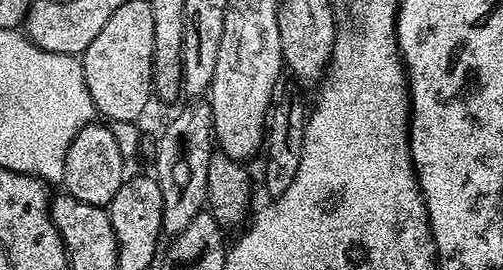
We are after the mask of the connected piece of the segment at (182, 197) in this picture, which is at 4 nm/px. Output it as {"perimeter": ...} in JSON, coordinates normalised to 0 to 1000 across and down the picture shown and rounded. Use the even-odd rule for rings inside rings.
{"perimeter":[[[384,363],[330,470],[310,537],[310,630],[306,652],[314,707],[322,707],[324,859],[358,863],[406,770],[410,648],[425,563],[423,404],[412,363]]]}

